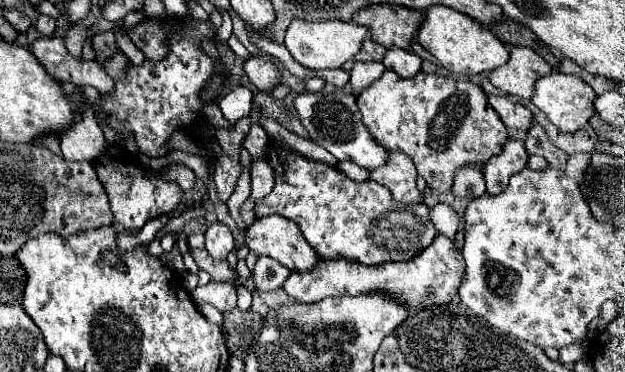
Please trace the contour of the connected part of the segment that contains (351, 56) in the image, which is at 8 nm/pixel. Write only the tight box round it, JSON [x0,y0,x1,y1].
[285,20,369,70]

